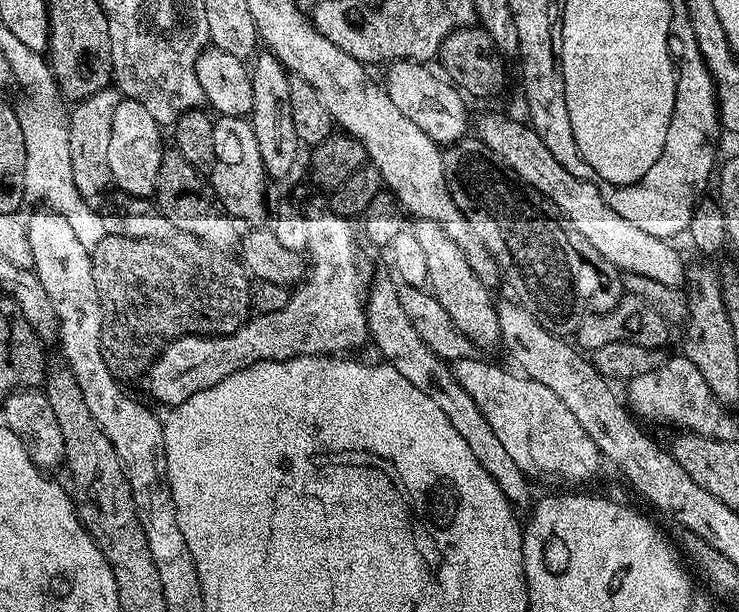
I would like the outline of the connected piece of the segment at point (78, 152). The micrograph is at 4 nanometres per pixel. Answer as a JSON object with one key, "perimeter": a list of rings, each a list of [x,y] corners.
{"perimeter":[[[109,86],[98,94],[79,101],[67,117],[70,157],[74,184],[85,198],[103,197],[112,184],[110,174],[110,134],[114,126],[114,110],[120,105],[122,93],[119,88]]]}

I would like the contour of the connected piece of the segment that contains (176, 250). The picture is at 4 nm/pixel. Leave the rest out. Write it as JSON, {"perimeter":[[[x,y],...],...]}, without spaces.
{"perimeter":[[[177,234],[169,240],[134,240],[125,236],[109,236],[103,238],[96,248],[91,249],[92,269],[94,270],[94,282],[98,290],[98,298],[102,306],[102,350],[106,358],[106,366],[116,375],[121,382],[132,380],[135,376],[143,377],[151,369],[152,364],[160,356],[168,345],[175,340],[181,340],[183,336],[228,336],[247,324],[252,312],[252,286],[253,281],[248,275],[247,268],[231,251],[222,248],[212,248],[206,242],[202,242],[193,236]]]}

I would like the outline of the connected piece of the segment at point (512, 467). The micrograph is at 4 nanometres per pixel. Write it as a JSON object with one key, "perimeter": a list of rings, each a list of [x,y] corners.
{"perimeter":[[[379,276],[375,277],[374,283],[371,285],[366,307],[370,338],[374,344],[376,342],[377,350],[384,355],[381,356],[383,363],[394,366],[394,370],[398,370],[398,374],[402,374],[402,378],[406,378],[406,382],[410,382],[410,386],[414,386],[414,390],[422,390],[422,394],[426,394],[426,398],[431,398],[442,409],[442,414],[446,414],[446,418],[450,418],[454,430],[458,430],[458,434],[462,434],[466,446],[470,446],[474,458],[478,458],[478,462],[486,470],[486,474],[490,474],[490,478],[494,478],[494,482],[498,482],[498,490],[502,490],[502,494],[506,494],[506,498],[513,506],[526,503],[528,484],[530,484],[529,477],[525,476],[524,471],[518,466],[518,462],[514,462],[514,458],[510,458],[510,453],[503,448],[498,434],[494,434],[490,422],[486,422],[486,418],[482,414],[482,410],[478,410],[474,398],[470,398],[470,394],[466,394],[462,382],[458,382],[453,365],[447,360],[441,360],[434,354],[434,350],[430,350],[430,346],[426,346],[426,342],[422,342],[422,338],[418,335],[418,330],[414,330],[410,318],[406,318],[406,310],[402,310],[402,302],[398,291],[396,292],[397,281],[395,279],[392,281],[388,276]]]}

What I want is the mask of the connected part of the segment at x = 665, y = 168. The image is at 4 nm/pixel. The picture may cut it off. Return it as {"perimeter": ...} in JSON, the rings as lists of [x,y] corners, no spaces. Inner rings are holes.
{"perimeter":[[[702,54],[696,56],[692,72],[696,72],[692,80],[700,84],[700,96],[696,96],[696,100],[700,100],[700,108],[704,108],[700,116],[692,116],[692,120],[696,120],[696,128],[692,128],[692,124],[680,124],[680,120],[676,120],[676,124],[670,124],[672,152],[664,151],[662,154],[664,160],[658,160],[658,164],[644,176],[644,182],[640,180],[634,186],[612,186],[602,180],[595,180],[592,183],[598,186],[602,198],[606,198],[611,208],[618,210],[618,214],[626,218],[626,222],[646,230],[646,234],[654,234],[654,238],[669,242],[675,241],[675,236],[683,237],[687,233],[690,218],[697,204],[707,193],[704,191],[707,188],[709,191],[714,169],[718,164],[716,143],[720,140],[720,132],[722,133],[722,115],[717,101],[715,82],[704,65]],[[668,156],[684,156],[684,160],[668,160]]]}

